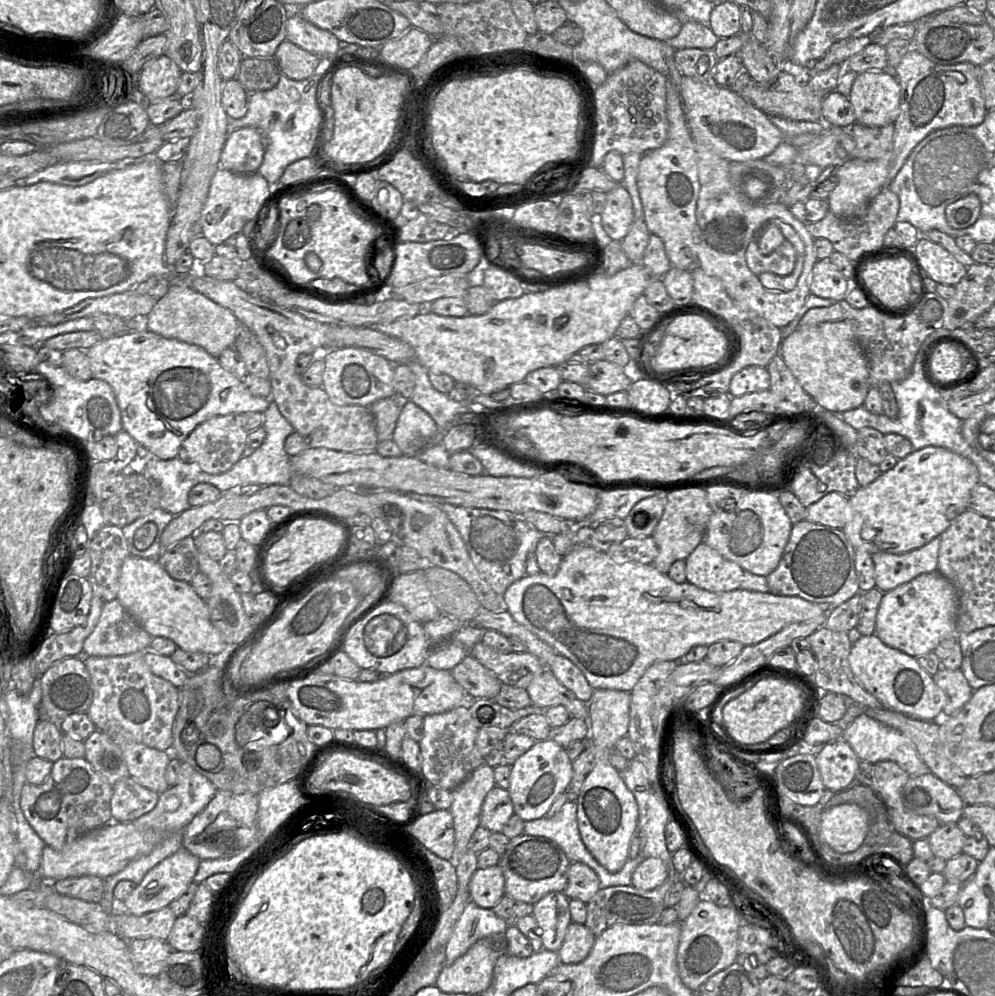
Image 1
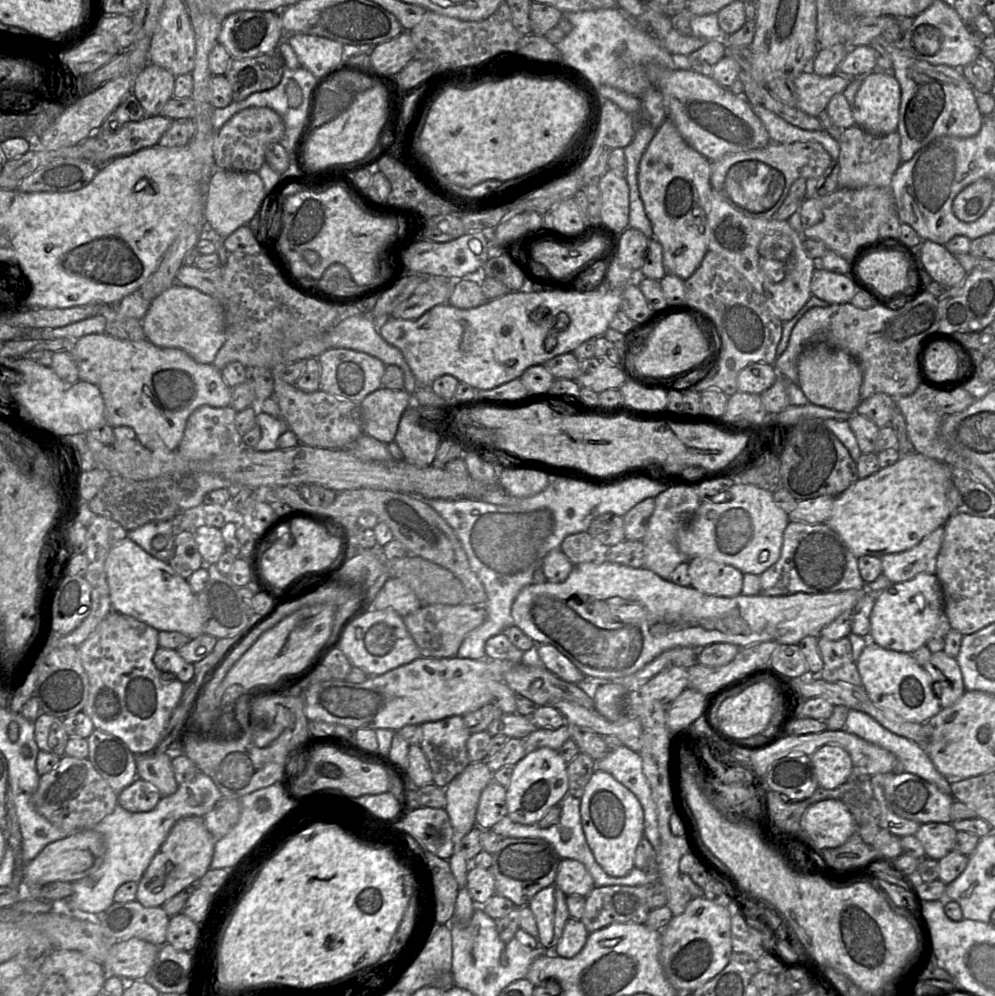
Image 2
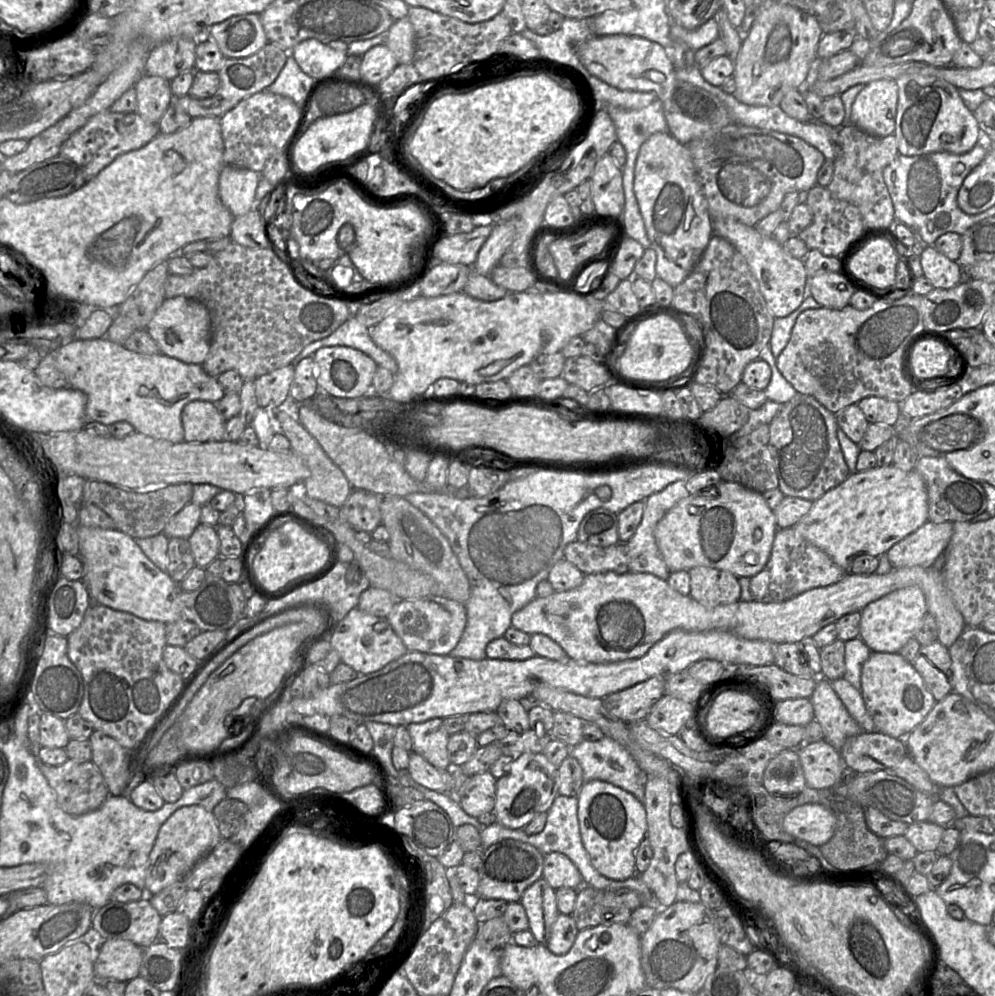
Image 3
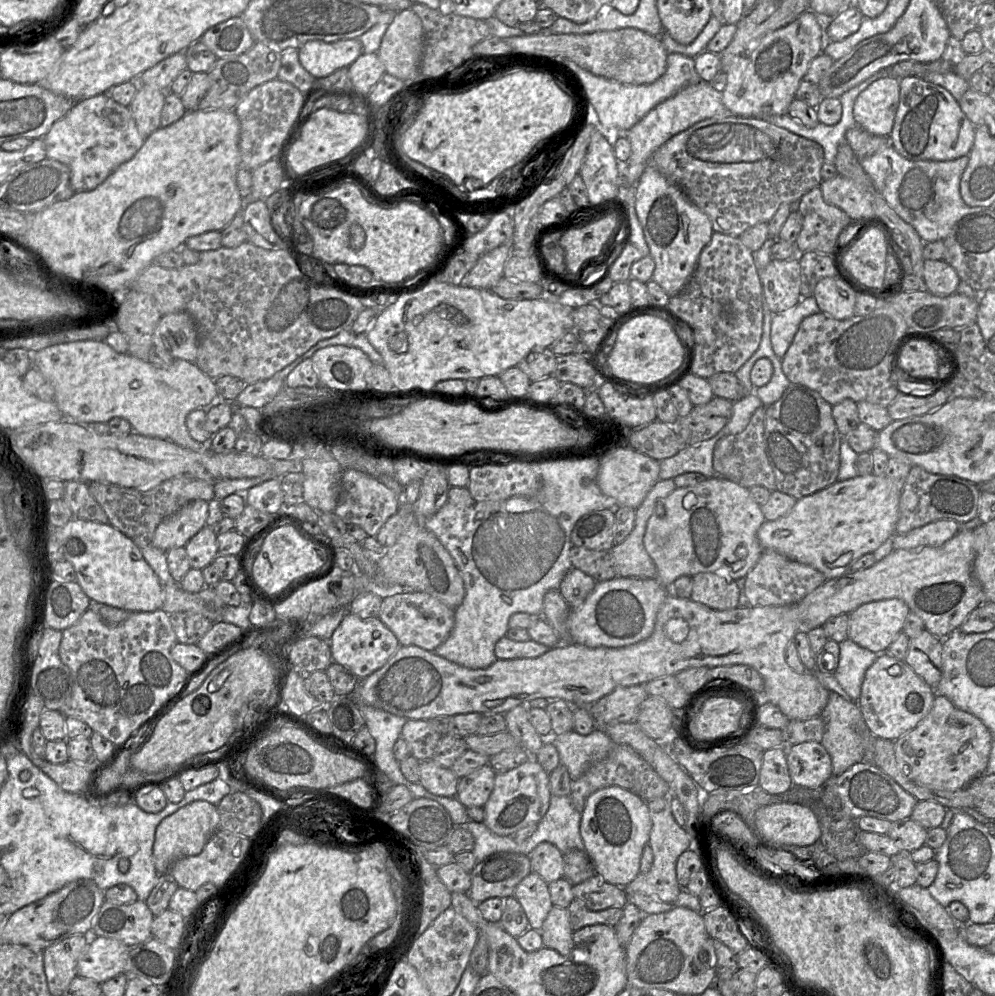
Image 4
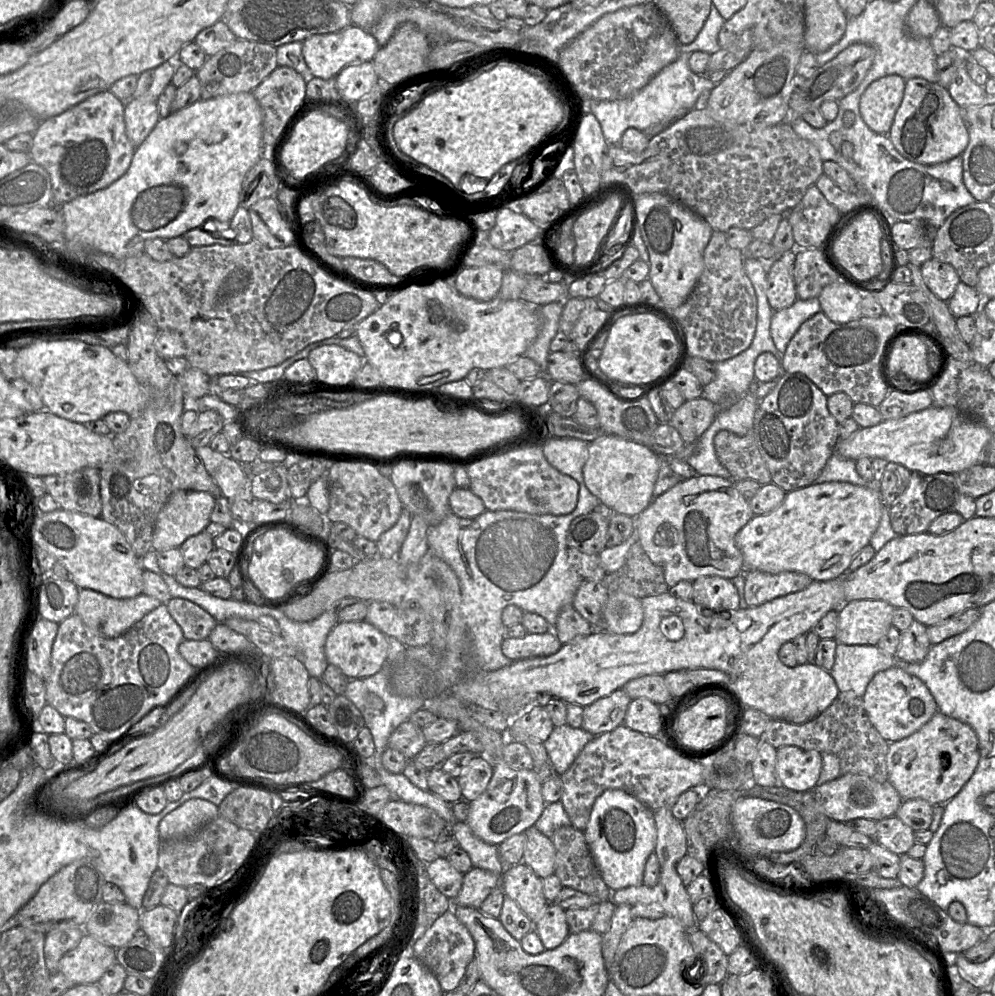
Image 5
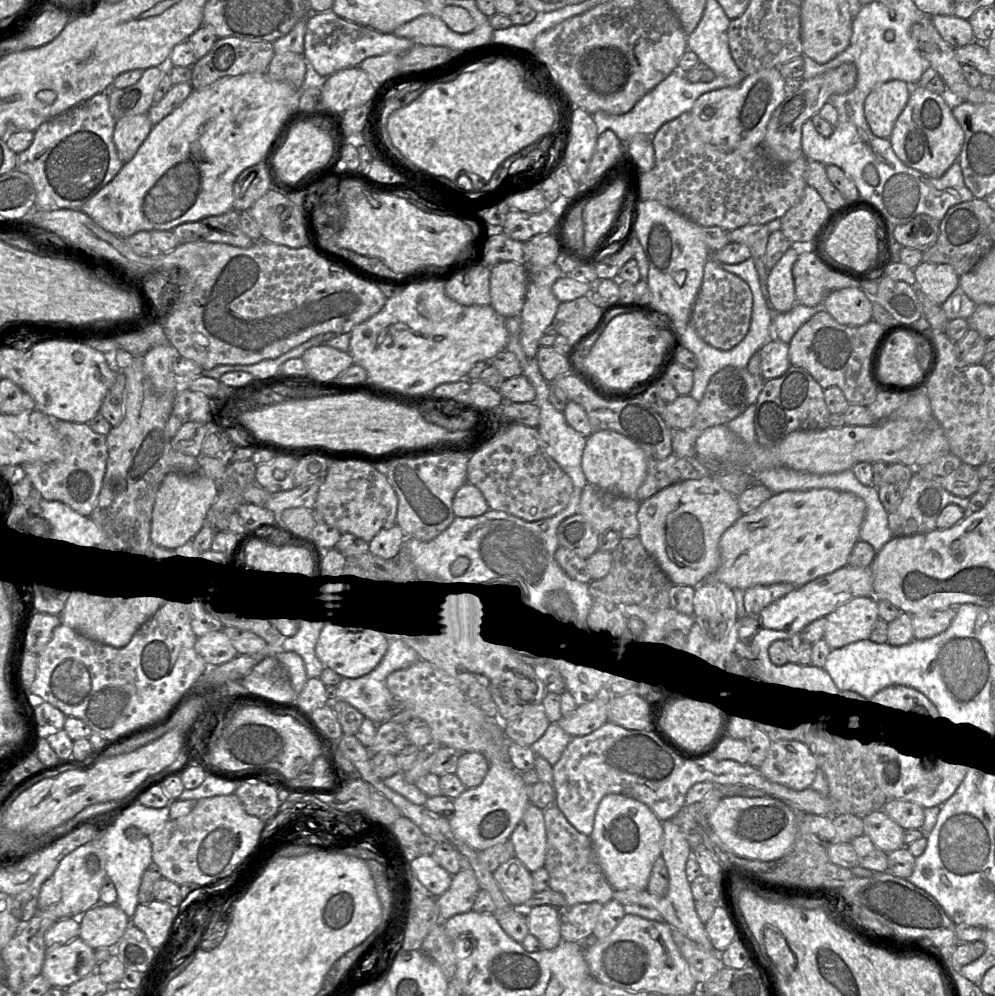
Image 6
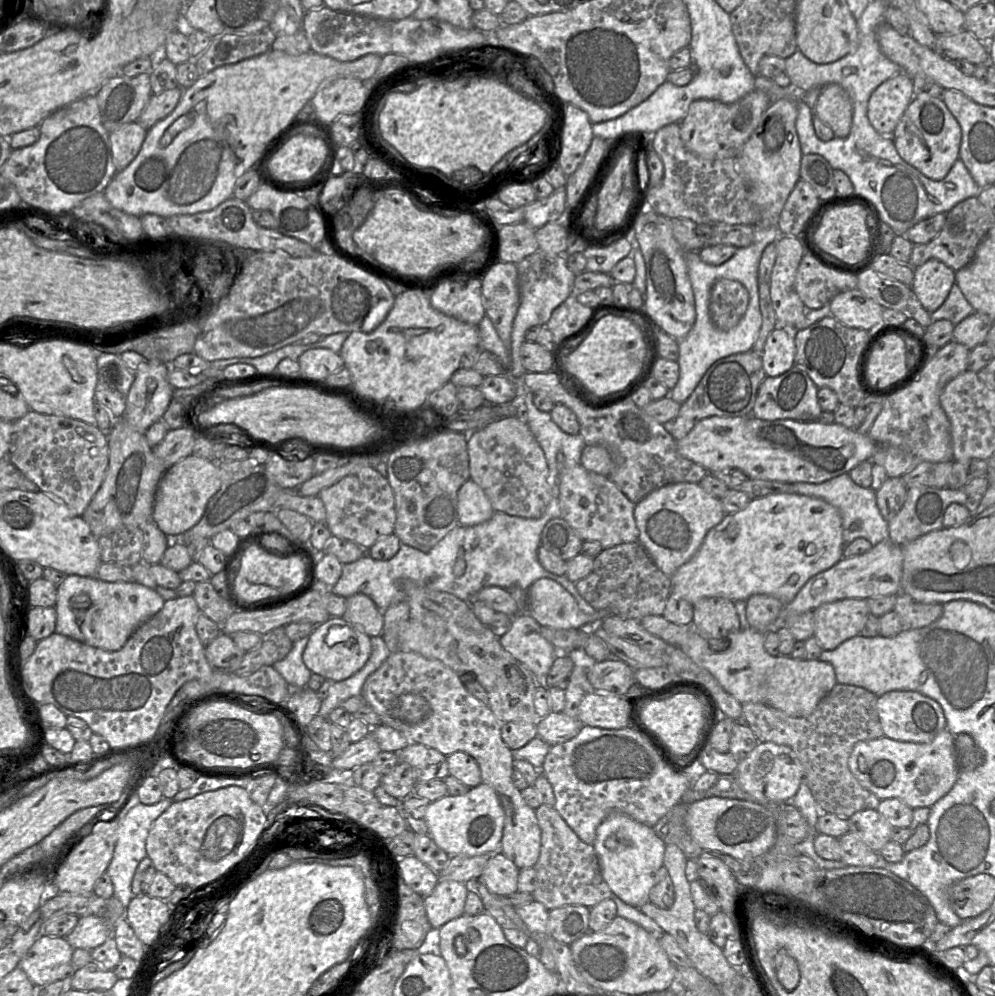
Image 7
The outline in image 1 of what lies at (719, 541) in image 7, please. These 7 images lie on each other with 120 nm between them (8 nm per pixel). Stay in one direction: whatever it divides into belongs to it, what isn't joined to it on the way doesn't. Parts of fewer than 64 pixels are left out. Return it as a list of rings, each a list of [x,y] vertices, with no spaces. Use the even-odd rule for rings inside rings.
[[[924,447],[899,460],[893,469],[882,473],[868,486],[859,487],[849,498],[852,519],[842,531],[855,552],[856,549],[863,549],[870,554],[903,554],[912,551],[940,536],[957,516],[968,509],[971,491],[978,483],[978,470],[969,459],[942,447]]]

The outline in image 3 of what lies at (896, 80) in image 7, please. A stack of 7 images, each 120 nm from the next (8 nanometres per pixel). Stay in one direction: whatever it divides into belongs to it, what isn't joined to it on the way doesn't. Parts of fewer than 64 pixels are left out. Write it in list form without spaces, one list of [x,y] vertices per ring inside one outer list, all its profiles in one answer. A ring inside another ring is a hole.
[[[896,80],[871,81],[856,96],[850,123],[877,137],[892,135],[896,127],[897,104]]]

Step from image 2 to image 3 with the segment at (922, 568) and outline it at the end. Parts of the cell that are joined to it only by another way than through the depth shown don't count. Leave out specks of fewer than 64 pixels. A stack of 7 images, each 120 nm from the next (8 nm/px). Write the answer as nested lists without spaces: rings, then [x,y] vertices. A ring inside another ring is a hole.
[[[927,521],[886,553],[892,568],[929,568],[942,559],[953,534],[953,522]]]

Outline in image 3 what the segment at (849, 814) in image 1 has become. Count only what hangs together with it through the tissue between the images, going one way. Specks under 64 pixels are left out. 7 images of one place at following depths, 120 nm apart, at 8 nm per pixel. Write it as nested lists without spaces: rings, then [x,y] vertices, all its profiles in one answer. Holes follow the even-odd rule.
[[[815,803],[795,807],[782,821],[785,832],[818,847],[831,839],[835,827],[835,815],[825,806]]]

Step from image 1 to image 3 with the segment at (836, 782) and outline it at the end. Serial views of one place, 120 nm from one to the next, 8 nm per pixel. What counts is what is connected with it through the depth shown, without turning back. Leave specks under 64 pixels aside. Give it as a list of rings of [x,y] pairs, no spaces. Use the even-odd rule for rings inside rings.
[[[826,740],[791,749],[796,750],[800,758],[807,787],[829,788],[840,779],[845,768],[843,758]]]

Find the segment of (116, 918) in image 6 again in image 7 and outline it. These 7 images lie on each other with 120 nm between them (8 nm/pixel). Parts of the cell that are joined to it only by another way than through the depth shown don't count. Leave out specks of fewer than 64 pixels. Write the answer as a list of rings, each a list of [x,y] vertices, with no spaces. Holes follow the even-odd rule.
[[[94,916],[79,917],[74,929],[65,937],[74,948],[93,950],[112,936],[112,927],[104,919]]]

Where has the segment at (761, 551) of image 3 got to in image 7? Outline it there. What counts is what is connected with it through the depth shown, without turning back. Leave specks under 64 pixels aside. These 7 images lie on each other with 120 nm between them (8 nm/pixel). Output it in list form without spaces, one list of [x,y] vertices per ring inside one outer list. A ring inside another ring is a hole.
[[[688,482],[668,484],[654,490],[634,509],[638,542],[669,577],[694,556],[708,531],[719,524],[725,515],[721,499],[707,493],[698,483]]]

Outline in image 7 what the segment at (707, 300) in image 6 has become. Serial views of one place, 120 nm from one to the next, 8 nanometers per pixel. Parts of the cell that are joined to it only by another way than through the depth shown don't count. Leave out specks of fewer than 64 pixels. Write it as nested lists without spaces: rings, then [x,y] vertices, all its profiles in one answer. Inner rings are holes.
[[[717,281],[711,291],[710,312],[721,329],[734,326],[745,314],[749,302],[747,290],[738,282]]]

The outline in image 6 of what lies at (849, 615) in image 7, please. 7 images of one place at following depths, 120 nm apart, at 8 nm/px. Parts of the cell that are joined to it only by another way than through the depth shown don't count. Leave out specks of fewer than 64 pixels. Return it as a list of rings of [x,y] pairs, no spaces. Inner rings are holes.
[[[858,597],[826,616],[824,640],[831,649],[869,639],[873,624],[879,619],[878,601]]]

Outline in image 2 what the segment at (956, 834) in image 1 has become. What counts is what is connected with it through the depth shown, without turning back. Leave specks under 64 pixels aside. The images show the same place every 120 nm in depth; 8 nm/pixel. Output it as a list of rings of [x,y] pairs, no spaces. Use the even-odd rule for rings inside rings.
[[[925,823],[914,835],[924,847],[926,857],[940,860],[953,850],[956,833],[951,823]]]

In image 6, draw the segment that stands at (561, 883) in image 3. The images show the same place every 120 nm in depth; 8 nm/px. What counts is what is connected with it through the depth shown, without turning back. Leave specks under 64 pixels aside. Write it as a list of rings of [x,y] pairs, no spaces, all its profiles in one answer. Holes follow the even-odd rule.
[[[529,803],[510,835],[517,857],[531,873],[544,867],[546,859],[546,830],[543,810]]]

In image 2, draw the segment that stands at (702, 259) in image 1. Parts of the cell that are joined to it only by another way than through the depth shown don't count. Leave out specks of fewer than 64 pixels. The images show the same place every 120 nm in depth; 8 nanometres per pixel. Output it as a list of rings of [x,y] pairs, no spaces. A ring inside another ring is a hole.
[[[711,190],[710,193],[710,210],[707,214],[707,225],[709,228],[709,242],[708,242],[708,250],[714,251],[724,257],[741,275],[743,275],[749,283],[753,286],[754,290],[763,297],[763,301],[765,302],[766,306],[770,310],[770,312],[780,319],[782,322],[787,322],[791,320],[799,310],[806,304],[808,299],[811,297],[811,277],[813,271],[816,268],[816,260],[810,258],[804,249],[803,240],[804,239],[811,239],[811,238],[804,238],[802,234],[795,231],[786,220],[776,220],[773,218],[752,218],[748,217],[741,212],[734,209],[730,206],[725,200],[723,200],[720,195],[714,190]]]

